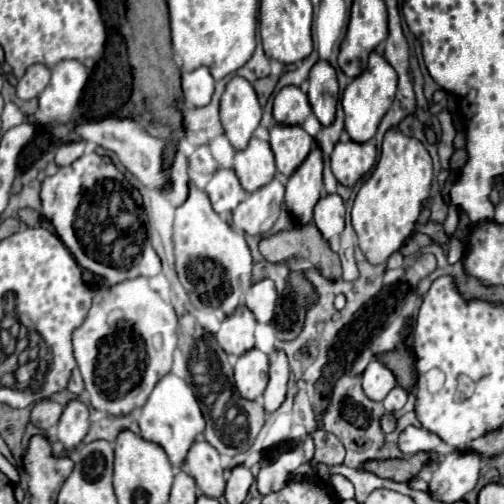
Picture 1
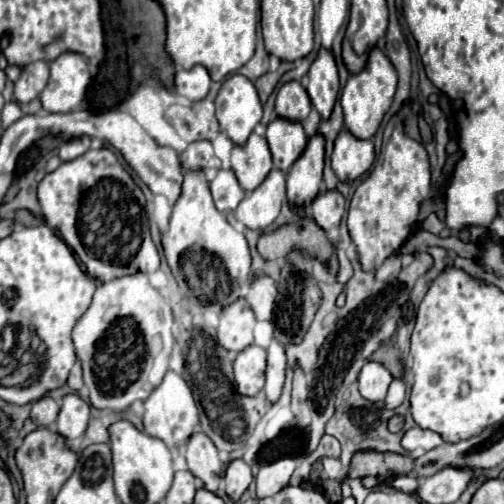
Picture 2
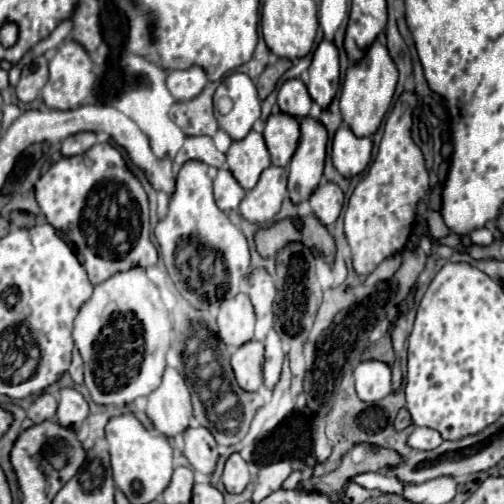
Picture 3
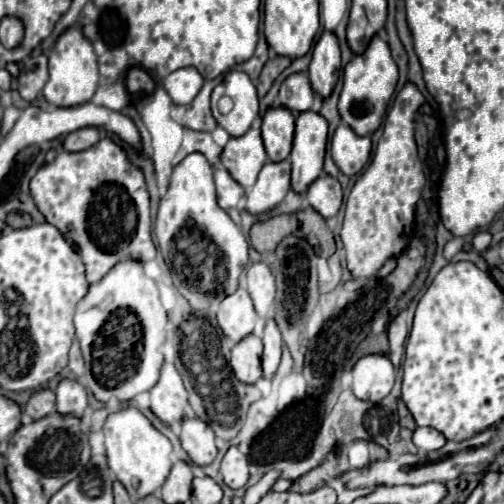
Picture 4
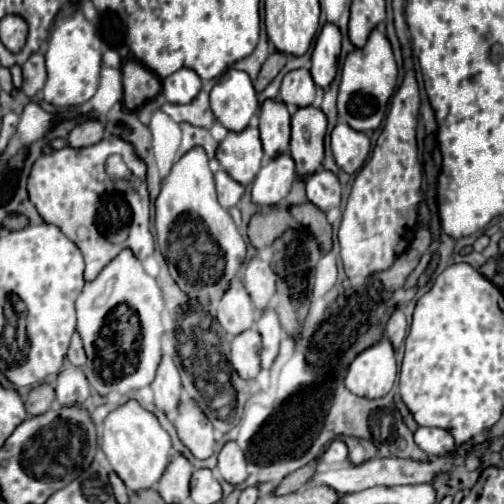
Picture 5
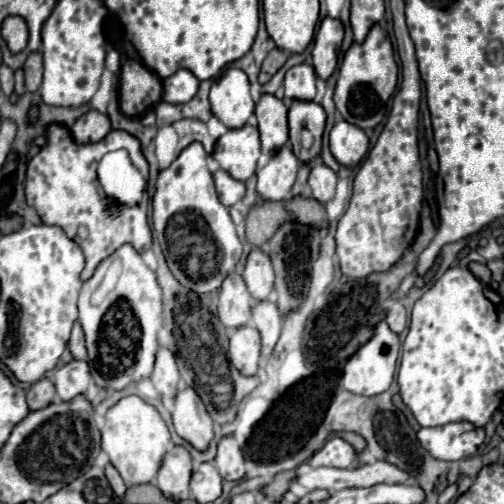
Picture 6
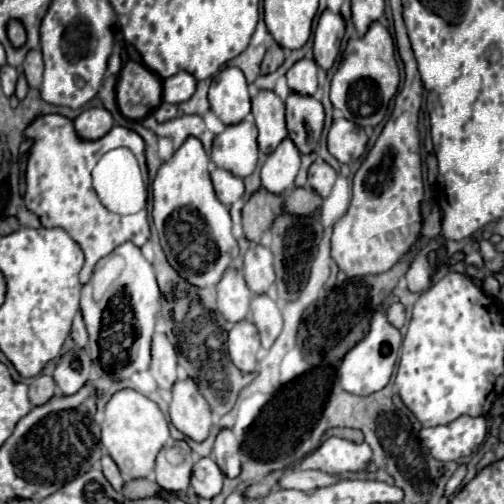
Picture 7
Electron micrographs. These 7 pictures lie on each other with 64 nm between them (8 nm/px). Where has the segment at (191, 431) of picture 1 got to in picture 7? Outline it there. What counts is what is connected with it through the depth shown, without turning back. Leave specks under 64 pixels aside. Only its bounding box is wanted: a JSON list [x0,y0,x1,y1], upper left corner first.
[150,332,178,390]

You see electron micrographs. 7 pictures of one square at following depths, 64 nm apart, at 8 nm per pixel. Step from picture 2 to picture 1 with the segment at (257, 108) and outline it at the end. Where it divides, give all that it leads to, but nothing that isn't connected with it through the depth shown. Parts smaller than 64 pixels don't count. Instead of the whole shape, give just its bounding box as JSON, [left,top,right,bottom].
[220,76,262,150]

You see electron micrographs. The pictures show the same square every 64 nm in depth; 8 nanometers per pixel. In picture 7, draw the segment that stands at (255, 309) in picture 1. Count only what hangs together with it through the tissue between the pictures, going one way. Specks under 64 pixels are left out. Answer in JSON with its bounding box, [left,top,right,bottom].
[242,244,274,292]

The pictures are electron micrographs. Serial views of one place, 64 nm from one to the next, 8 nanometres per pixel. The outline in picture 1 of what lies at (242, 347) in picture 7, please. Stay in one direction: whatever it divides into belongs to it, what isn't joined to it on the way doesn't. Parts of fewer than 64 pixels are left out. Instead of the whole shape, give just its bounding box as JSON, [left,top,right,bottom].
[234,348,268,400]

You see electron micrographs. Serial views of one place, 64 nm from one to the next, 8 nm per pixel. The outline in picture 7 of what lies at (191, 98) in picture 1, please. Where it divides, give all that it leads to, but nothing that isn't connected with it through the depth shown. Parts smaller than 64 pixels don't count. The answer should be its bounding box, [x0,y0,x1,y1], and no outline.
[162,72,196,104]

